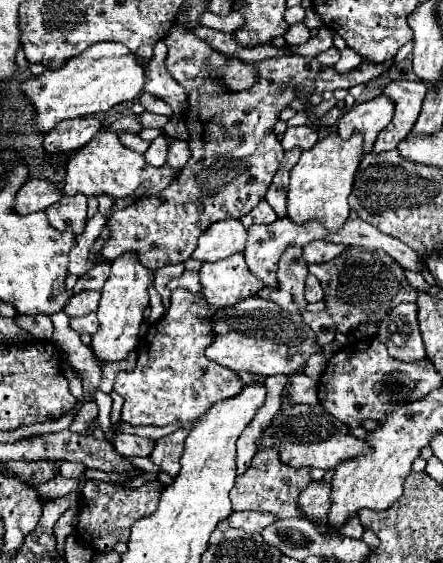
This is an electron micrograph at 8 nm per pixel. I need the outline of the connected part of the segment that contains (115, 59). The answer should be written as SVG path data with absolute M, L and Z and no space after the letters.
M100 42L84 50L82 54L70 58L64 68L32 76L22 84L22 90L36 106L36 126L44 132L52 130L62 120L108 112L112 106L138 98L146 84L148 64L118 42Z

